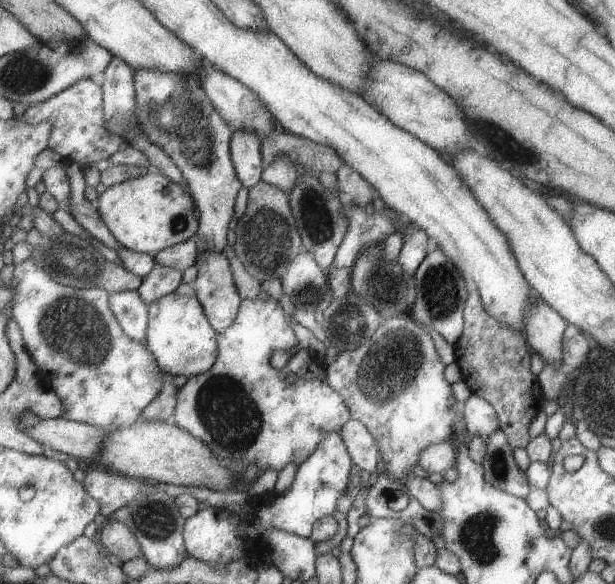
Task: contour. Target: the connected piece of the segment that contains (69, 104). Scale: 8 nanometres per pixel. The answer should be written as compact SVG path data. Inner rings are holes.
M90 78L76 82L47 102L30 106L24 113L25 121L31 124L40 124L44 120L52 122L54 130L49 149L60 155L62 163L78 162L85 169L95 167L100 160L109 160L125 146L124 138L108 132L104 116L104 88Z

